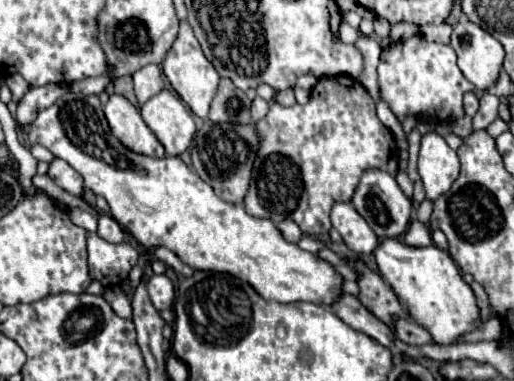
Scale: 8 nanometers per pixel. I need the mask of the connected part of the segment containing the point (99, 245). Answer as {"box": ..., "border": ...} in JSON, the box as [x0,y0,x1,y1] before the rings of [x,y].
{"box":[87,232,139,286],"border":[[[97,232],[87,234],[87,250],[89,250],[89,276],[91,280],[107,286],[121,284],[123,278],[129,276],[131,268],[137,264],[139,252],[127,244],[113,244],[103,240]]]}

